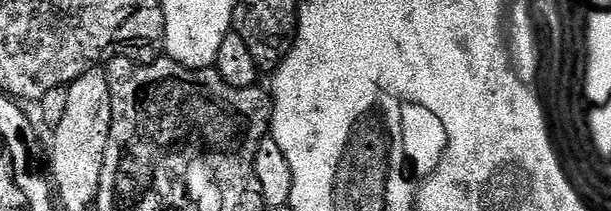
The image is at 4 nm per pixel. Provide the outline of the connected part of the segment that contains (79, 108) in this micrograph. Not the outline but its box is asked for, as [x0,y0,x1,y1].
[49,67,113,195]

